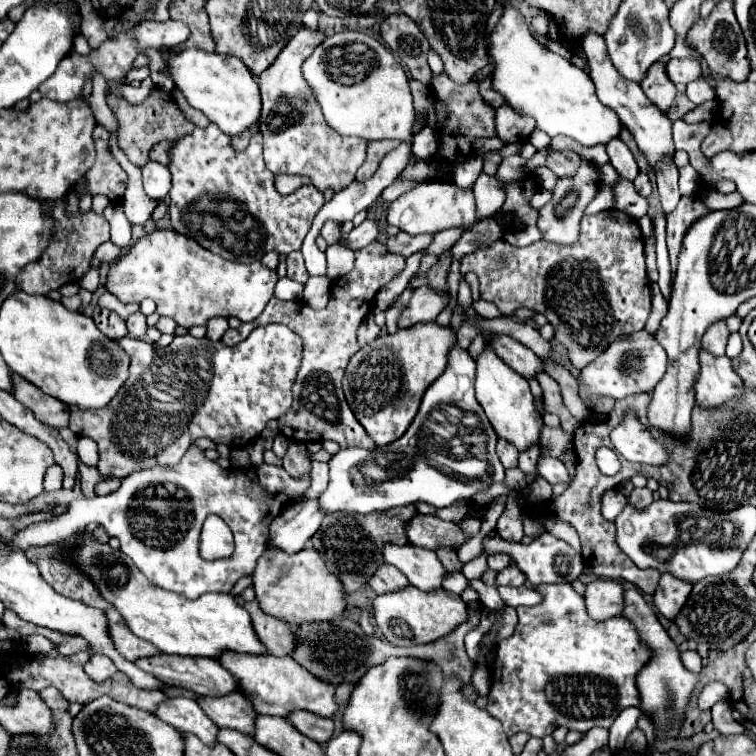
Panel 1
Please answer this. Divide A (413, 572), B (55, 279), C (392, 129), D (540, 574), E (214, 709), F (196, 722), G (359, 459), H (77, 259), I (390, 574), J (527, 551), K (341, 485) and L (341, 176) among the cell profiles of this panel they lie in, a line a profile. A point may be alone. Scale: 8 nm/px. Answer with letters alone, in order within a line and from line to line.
A
B H
C
D J
E
F
G K
I
L

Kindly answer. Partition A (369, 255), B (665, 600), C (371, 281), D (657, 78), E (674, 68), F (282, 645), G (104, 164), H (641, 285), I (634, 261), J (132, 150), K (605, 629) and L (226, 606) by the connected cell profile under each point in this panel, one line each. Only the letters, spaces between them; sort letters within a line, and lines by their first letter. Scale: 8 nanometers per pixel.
A C
B
D
E
F
G
H I
J
K
L

